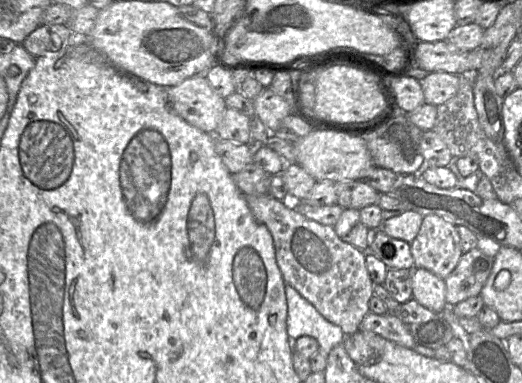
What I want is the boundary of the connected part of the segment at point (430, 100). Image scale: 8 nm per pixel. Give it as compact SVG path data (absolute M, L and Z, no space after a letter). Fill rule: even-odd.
M444 71L430 72L420 84L426 104L441 105L453 98L459 89L460 77Z

